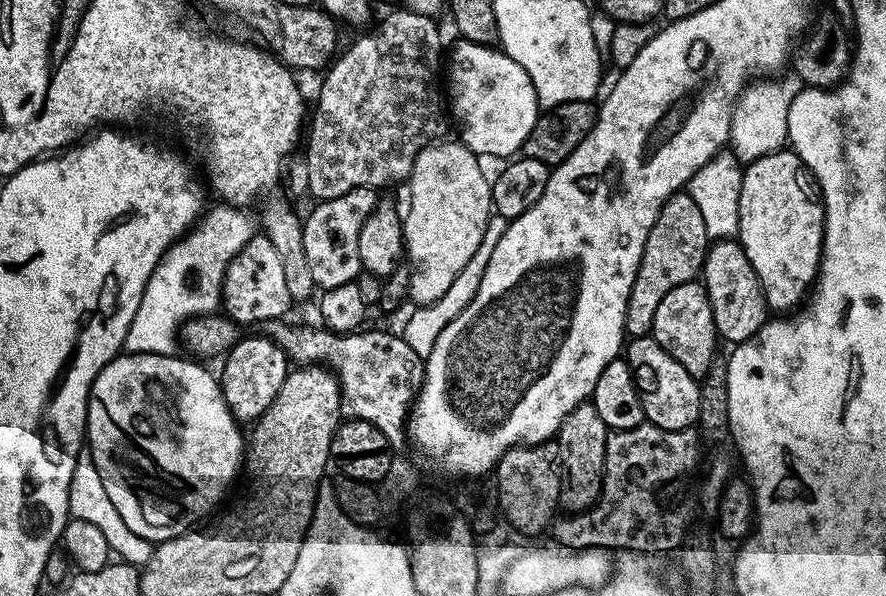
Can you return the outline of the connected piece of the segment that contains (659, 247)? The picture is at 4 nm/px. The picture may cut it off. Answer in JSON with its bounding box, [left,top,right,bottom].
[624,190,709,337]

